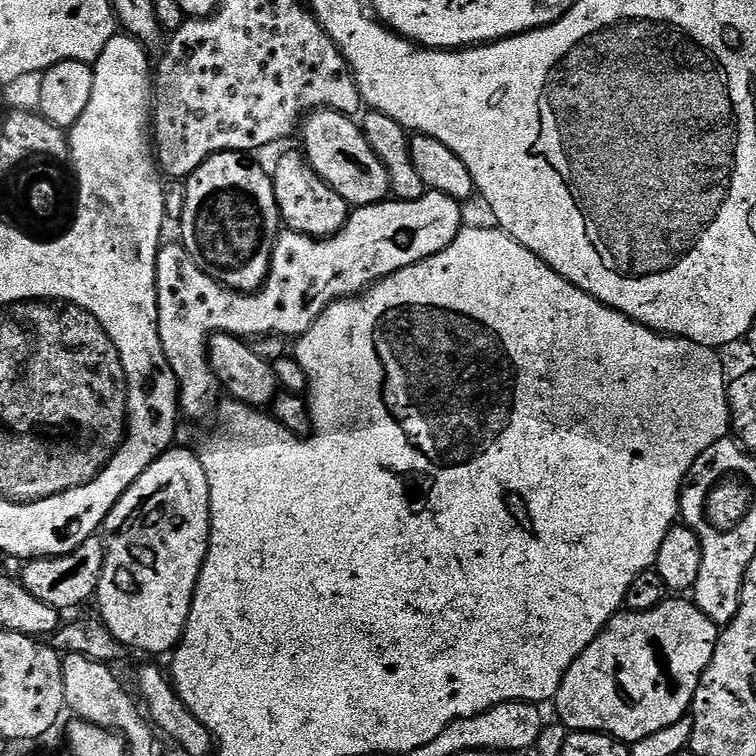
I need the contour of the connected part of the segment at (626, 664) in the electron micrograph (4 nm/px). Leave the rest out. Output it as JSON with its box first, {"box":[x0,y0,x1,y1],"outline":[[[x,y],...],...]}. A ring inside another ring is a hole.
{"box":[555,598,721,746],"outline":[[[669,598],[654,610],[621,610],[570,666],[555,698],[559,723],[572,732],[603,732],[631,746],[689,715],[721,629],[691,599]]]}

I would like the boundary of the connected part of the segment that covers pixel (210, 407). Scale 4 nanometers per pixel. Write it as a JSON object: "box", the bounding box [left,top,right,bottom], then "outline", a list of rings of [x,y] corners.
{"box":[156,191,465,420],"outline":[[[427,191],[423,196],[419,196],[416,200],[401,200],[399,198],[389,198],[381,202],[381,204],[366,204],[357,207],[355,211],[348,217],[348,223],[336,233],[335,236],[327,238],[317,238],[314,236],[306,236],[303,232],[294,232],[291,230],[281,231],[280,237],[276,240],[276,249],[272,255],[272,268],[268,271],[268,278],[264,282],[263,288],[258,292],[236,292],[232,288],[226,288],[220,281],[213,278],[211,272],[205,270],[199,263],[198,265],[192,261],[192,256],[180,244],[165,243],[160,250],[160,256],[156,263],[156,301],[158,302],[158,330],[160,331],[160,341],[162,342],[162,350],[166,354],[166,358],[170,362],[170,366],[176,375],[176,383],[180,386],[180,411],[185,417],[189,416],[192,420],[204,420],[213,415],[218,407],[218,401],[222,396],[222,389],[217,381],[214,370],[208,361],[208,339],[215,334],[215,332],[229,332],[232,336],[239,336],[241,338],[247,337],[248,324],[252,324],[256,320],[256,316],[252,312],[248,312],[248,300],[253,300],[256,304],[261,304],[260,312],[268,320],[280,320],[280,324],[264,324],[260,328],[260,332],[264,336],[292,336],[291,338],[299,338],[303,336],[304,332],[310,330],[311,326],[320,315],[326,311],[327,308],[334,303],[335,300],[347,300],[355,298],[368,291],[373,284],[380,283],[384,277],[394,274],[403,268],[414,266],[418,262],[422,262],[426,258],[430,258],[434,254],[438,254],[442,250],[446,250],[446,246],[450,246],[456,238],[458,238],[461,229],[465,227],[464,221],[465,205],[459,200],[455,200],[453,196],[447,196],[441,192]]]}

